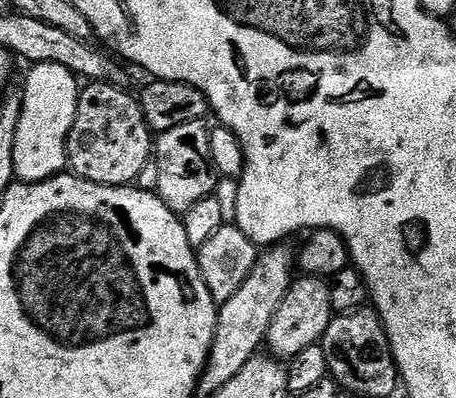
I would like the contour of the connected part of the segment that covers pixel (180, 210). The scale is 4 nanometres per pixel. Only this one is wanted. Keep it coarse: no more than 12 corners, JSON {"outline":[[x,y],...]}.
{"outline":[[204,121],[155,138],[155,192],[179,216],[217,192]]}

